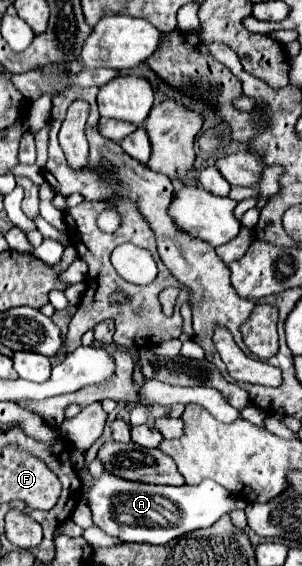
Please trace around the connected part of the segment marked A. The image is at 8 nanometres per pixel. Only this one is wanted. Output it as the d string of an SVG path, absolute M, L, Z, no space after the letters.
M81 470L81 480L81 498L91 508L95 526L123 542L167 544L181 534L211 526L231 510L243 510L247 506L243 498L233 496L213 480L203 480L197 486L161 486L121 480L121 476L113 476L105 470L99 478L91 476L89 470Z

